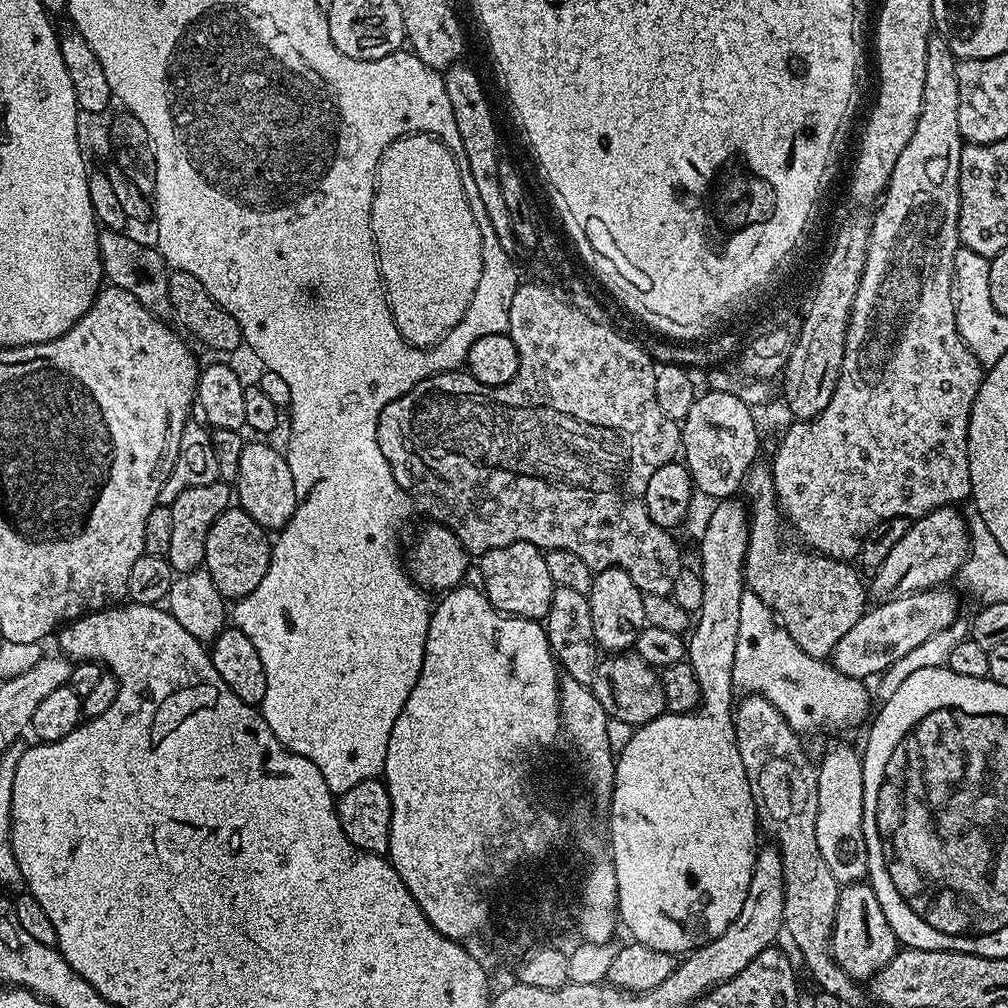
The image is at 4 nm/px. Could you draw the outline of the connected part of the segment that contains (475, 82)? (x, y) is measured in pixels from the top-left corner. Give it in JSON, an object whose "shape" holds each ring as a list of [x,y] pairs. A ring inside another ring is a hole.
{"shape":[[[457,62],[443,73],[446,94],[450,94],[450,106],[454,109],[454,122],[458,122],[458,134],[462,134],[462,150],[466,154],[466,162],[470,162],[470,174],[478,185],[478,198],[482,198],[482,206],[486,206],[486,214],[498,234],[502,246],[512,250],[518,241],[512,235],[512,219],[510,210],[506,210],[506,201],[502,199],[502,186],[498,178],[498,170],[502,167],[500,160],[500,136],[496,133],[496,120],[492,117],[492,108],[488,105],[488,96],[484,93],[484,84],[480,76],[464,62]]]}

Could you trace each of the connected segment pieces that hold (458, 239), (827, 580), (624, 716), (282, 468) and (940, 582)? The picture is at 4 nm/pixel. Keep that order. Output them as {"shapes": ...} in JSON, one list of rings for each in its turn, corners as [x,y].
{"shapes":[[[[413,134],[398,138],[390,146],[386,146],[380,165],[376,167],[376,193],[372,203],[372,237],[376,243],[376,257],[380,263],[380,276],[384,280],[384,292],[388,296],[388,305],[402,338],[413,348],[432,347],[450,330],[454,330],[458,322],[462,322],[470,306],[470,298],[474,298],[478,290],[478,278],[482,278],[482,234],[478,230],[478,222],[474,222],[474,210],[470,210],[470,202],[462,186],[462,174],[454,162],[452,152],[442,141],[434,136]]],[[[757,462],[745,474],[742,496],[750,513],[748,549],[744,558],[744,583],[747,591],[756,594],[769,607],[779,620],[779,624],[806,654],[818,660],[831,657],[834,646],[838,646],[838,641],[849,632],[850,626],[854,626],[854,622],[858,622],[860,615],[866,611],[866,603],[864,604],[866,584],[865,581],[864,584],[860,581],[861,573],[849,561],[835,560],[829,556],[821,556],[815,551],[805,550],[803,547],[800,549],[792,544],[784,544],[785,525],[782,523],[780,505],[776,503],[772,470],[767,463]]],[[[634,650],[605,655],[596,668],[594,682],[590,687],[594,698],[602,702],[602,710],[606,710],[608,717],[618,722],[639,726],[664,715],[666,711],[664,687],[657,669],[642,662]]],[[[245,443],[238,462],[238,478],[234,481],[234,496],[239,507],[250,514],[258,526],[265,530],[284,528],[296,509],[294,474],[290,474],[287,455],[268,444]]],[[[947,506],[945,508],[934,508],[924,516],[915,517],[909,523],[906,534],[902,534],[902,539],[890,550],[886,562],[878,566],[871,573],[872,584],[870,580],[870,596],[873,601],[883,602],[902,598],[911,592],[921,592],[927,588],[944,586],[949,583],[948,579],[955,577],[959,573],[960,567],[964,565],[964,559],[968,556],[968,522],[965,513],[960,513],[961,509],[956,506]]]]}

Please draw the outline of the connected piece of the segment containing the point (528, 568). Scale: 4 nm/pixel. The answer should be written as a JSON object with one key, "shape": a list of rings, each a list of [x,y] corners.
{"shape":[[[516,540],[510,546],[498,546],[498,550],[490,550],[479,557],[480,580],[482,591],[498,612],[506,616],[521,616],[527,620],[543,621],[550,610],[550,602],[554,598],[556,585],[550,578],[550,569],[546,567],[544,552],[530,542]]]}

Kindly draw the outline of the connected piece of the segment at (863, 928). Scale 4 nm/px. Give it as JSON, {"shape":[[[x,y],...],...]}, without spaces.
{"shape":[[[867,882],[845,884],[838,894],[838,906],[834,914],[832,930],[832,956],[846,970],[846,974],[857,982],[867,981],[898,950],[898,941],[894,930],[890,930],[890,922],[886,922],[886,914],[882,914],[882,906],[878,906],[878,898],[872,885]]]}

